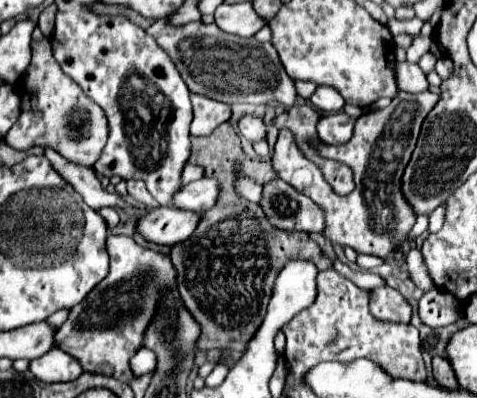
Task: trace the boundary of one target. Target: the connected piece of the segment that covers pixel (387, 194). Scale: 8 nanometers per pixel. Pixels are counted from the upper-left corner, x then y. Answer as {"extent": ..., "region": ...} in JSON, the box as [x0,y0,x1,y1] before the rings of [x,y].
{"extent":[272,92,438,258],"region":[[[398,92],[390,106],[374,112],[366,112],[362,118],[356,120],[354,134],[350,142],[342,146],[320,146],[320,156],[334,158],[348,164],[356,176],[356,188],[348,196],[338,196],[332,186],[324,180],[322,170],[310,162],[296,146],[294,134],[282,128],[274,146],[272,166],[278,178],[294,186],[298,192],[310,196],[318,206],[322,206],[326,216],[324,236],[338,246],[350,246],[360,254],[374,254],[380,258],[390,256],[396,248],[400,248],[406,240],[406,234],[416,222],[412,208],[406,204],[400,184],[402,172],[410,160],[410,154],[416,146],[420,126],[426,114],[434,108],[438,96],[432,92],[408,94]]]}

